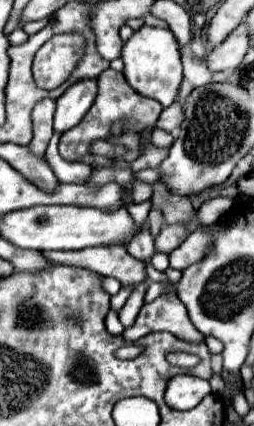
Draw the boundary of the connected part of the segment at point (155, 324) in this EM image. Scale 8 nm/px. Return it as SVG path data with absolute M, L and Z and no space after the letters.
M147 262L147 276L149 280L161 282L167 286L167 292L161 294L159 298L155 298L151 304L143 306L135 324L131 328L123 330L123 338L127 342L135 342L151 332L161 332L167 330L171 334L175 334L181 340L191 340L191 342L203 342L203 334L195 330L195 326L191 324L185 306L179 302L177 298L177 290L175 284L167 278L165 272L159 272L151 266L151 262Z

